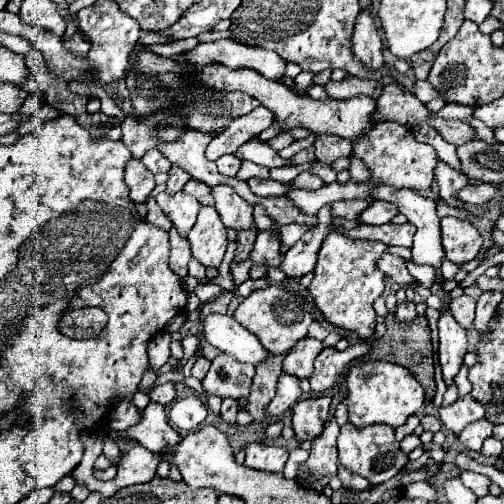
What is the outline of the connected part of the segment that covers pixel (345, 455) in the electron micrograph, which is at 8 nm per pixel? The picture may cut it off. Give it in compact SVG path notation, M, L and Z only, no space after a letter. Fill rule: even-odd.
M345 423L341 427L339 439L337 439L337 449L339 449L339 463L355 473L365 477L367 481L371 481L373 485L385 483L391 477L395 477L399 473L399 469L405 465L407 455L403 455L399 451L399 445L395 441L395 431L387 425L371 425L371 427L355 427L351 423Z

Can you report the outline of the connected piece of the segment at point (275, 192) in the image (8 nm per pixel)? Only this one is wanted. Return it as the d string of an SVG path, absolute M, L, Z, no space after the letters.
M251 177L249 181L249 187L255 195L261 195L261 197L281 197L285 195L289 189L285 183L277 183L273 179L257 179L257 177Z

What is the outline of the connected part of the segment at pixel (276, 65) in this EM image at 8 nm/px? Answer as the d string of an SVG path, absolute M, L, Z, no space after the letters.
M235 39L199 43L195 49L185 53L185 59L197 65L223 63L227 67L251 67L267 79L281 79L287 67L287 61L279 59L275 51L243 45Z

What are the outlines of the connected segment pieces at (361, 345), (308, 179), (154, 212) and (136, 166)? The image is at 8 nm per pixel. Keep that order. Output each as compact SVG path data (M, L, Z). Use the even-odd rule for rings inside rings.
M359 341L357 345L351 345L345 351L337 351L333 347L323 349L315 359L315 373L309 379L311 389L315 393L329 391L337 383L337 377L343 373L343 367L349 361L365 355L369 349L371 349L371 341Z
M301 173L301 175L297 175L295 179L293 179L293 187L297 187L297 189L309 189L309 191L313 191L313 189L319 189L323 185L323 179L321 177L317 177L317 175L313 175L313 173Z
M149 197L147 199L147 209L149 209L149 213L147 213L147 221L149 223L153 223L153 225L157 225L157 227L161 227L161 229L165 229L165 231L169 231L171 229L171 221L163 215L163 211L161 211L161 207L157 205L157 201L153 199L153 197Z
M129 159L127 161L127 165L125 165L125 183L131 189L129 197L135 203L145 201L151 195L153 187L155 187L153 173L147 171L139 159Z

